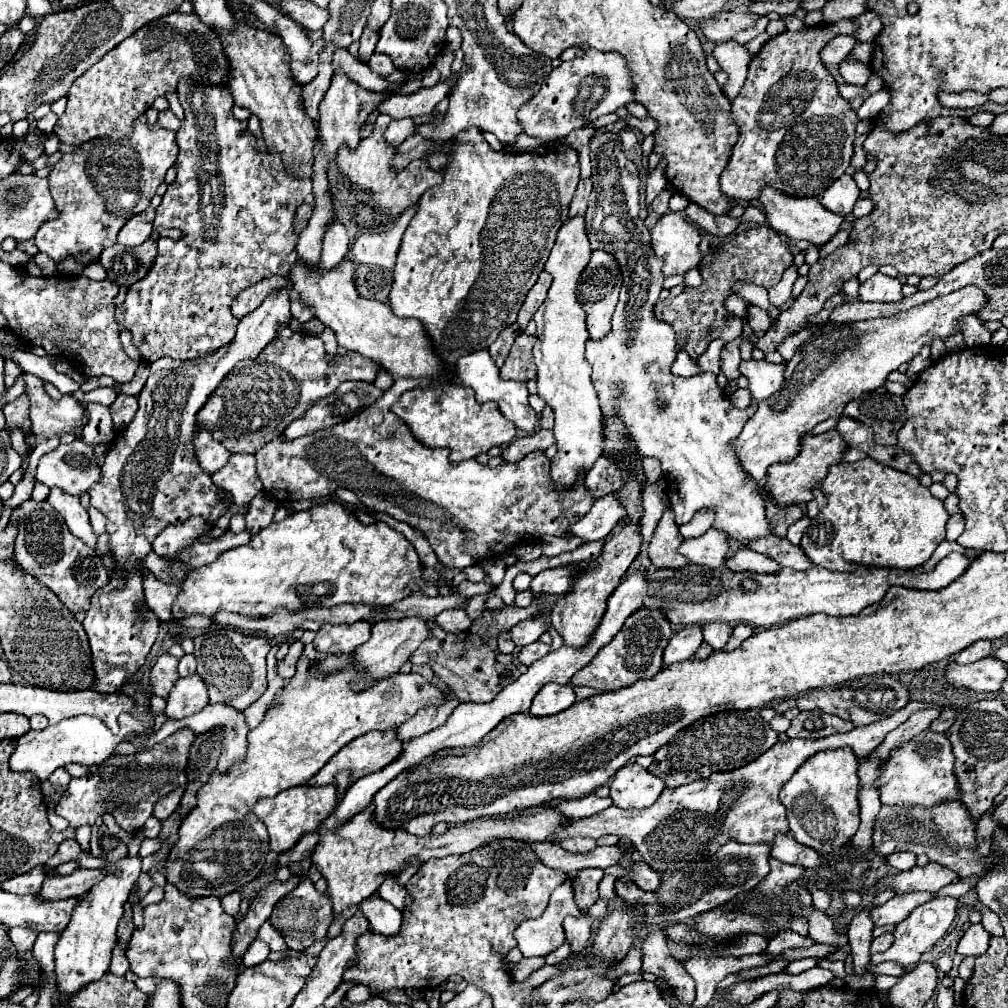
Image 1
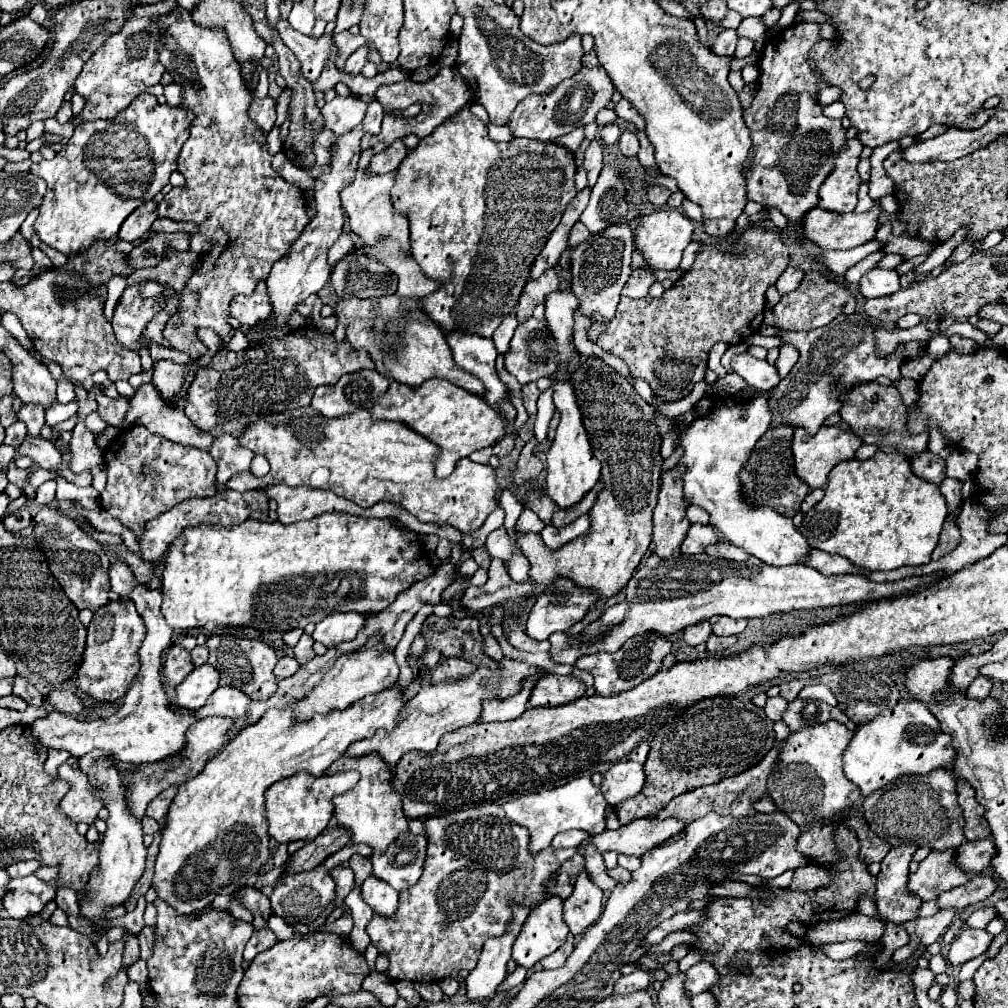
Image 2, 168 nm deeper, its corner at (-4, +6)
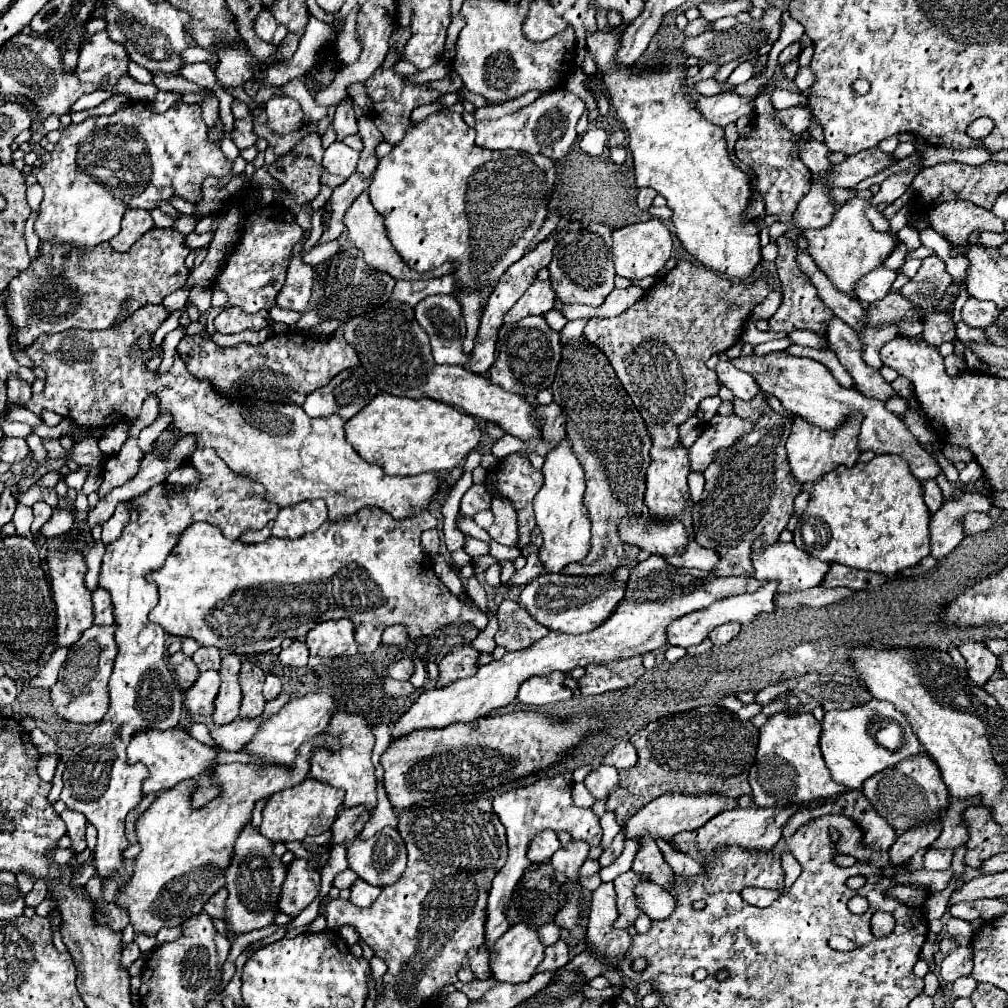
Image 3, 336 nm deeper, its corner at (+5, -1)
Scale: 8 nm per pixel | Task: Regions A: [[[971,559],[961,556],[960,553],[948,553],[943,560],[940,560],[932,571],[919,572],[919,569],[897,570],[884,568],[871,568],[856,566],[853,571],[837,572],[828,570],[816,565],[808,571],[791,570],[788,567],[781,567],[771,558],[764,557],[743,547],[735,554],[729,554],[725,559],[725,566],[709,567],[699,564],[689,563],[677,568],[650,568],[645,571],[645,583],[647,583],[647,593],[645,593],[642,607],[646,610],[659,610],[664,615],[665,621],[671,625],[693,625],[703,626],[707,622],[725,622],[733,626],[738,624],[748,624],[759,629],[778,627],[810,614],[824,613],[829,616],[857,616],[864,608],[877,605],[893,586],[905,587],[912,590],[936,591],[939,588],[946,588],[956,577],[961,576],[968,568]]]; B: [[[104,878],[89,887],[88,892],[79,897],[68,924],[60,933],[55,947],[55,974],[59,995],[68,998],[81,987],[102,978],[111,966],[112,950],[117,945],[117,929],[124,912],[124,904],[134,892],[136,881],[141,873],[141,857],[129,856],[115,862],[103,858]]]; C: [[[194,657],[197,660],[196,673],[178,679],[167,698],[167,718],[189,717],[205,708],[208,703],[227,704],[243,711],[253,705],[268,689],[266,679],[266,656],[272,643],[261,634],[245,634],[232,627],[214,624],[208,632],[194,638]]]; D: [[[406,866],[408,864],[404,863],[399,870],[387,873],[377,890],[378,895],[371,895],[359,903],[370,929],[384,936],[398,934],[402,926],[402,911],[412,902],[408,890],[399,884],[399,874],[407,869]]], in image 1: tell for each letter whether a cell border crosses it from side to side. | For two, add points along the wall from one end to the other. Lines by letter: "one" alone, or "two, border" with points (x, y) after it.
A: two, border (780, 566), (771, 572), (759, 572), (751, 569), (737, 571), (724, 567)
B: one
C: two, border (196, 673), (207, 687), (209, 702)
D: two, border (378, 893), (389, 901), (401, 911)

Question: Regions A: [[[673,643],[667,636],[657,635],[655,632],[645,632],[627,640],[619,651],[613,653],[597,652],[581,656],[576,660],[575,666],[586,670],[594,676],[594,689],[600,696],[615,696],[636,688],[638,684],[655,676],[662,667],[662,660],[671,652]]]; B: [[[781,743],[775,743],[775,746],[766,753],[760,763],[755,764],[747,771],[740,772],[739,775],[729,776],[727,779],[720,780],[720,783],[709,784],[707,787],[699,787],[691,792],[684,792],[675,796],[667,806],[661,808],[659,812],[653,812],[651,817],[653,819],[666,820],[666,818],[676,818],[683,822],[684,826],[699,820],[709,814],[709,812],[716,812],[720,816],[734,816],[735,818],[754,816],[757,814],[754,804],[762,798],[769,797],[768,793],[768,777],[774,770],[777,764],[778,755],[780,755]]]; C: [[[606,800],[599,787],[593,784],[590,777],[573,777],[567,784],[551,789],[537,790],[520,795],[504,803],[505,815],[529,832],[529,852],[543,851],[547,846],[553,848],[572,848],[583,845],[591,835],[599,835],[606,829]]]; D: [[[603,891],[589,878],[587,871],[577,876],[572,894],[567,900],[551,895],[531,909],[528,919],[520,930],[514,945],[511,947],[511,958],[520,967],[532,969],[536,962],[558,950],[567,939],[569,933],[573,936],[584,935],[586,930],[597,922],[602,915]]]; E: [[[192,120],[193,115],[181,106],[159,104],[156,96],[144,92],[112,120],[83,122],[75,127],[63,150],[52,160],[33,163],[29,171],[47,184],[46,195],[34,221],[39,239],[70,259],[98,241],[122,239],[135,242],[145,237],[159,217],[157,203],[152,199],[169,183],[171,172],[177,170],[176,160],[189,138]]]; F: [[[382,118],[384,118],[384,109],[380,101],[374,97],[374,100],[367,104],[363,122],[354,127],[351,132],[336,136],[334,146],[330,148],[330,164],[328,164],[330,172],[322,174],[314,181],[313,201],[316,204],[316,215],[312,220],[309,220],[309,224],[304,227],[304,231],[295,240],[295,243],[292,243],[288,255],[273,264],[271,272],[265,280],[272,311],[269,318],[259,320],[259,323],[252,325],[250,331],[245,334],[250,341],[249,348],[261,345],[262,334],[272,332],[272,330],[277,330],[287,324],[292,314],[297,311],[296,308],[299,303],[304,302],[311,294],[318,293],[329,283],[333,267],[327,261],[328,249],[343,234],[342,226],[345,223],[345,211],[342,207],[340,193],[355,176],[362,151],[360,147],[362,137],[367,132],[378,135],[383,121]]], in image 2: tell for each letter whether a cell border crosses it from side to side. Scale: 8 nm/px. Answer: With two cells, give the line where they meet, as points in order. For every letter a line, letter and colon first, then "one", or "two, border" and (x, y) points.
A: one
B: one
C: two, border (591, 834), (585, 830), (568, 829), (560, 831), (551, 840), (551, 844)
D: two, border (564, 900), (562, 904), (562, 917), (570, 932)
E: two, border (151, 200), (149, 199), (139, 205), (121, 223), (117, 232), (117, 238)
F: one

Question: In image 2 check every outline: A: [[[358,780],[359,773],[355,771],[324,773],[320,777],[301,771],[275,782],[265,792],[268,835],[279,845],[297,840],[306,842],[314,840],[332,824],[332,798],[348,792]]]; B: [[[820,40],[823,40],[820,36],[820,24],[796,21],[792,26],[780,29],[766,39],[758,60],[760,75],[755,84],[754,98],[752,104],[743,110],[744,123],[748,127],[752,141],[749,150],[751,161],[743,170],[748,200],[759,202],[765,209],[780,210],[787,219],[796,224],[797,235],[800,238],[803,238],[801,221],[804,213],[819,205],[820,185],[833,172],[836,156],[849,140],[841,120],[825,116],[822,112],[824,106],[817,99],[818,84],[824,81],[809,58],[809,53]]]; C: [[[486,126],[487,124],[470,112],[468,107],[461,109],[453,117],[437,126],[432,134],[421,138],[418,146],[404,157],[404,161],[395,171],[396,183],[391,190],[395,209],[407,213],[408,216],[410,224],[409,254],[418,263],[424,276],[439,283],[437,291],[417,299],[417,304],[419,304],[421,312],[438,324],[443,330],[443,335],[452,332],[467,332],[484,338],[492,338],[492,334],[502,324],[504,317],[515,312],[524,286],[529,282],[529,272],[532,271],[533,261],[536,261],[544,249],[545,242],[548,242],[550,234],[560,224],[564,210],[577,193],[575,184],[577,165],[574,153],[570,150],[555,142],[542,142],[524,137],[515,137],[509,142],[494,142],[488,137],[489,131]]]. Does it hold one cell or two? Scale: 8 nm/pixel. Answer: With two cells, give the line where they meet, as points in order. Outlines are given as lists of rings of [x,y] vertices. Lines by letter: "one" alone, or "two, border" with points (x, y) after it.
A: one
B: one
C: one

